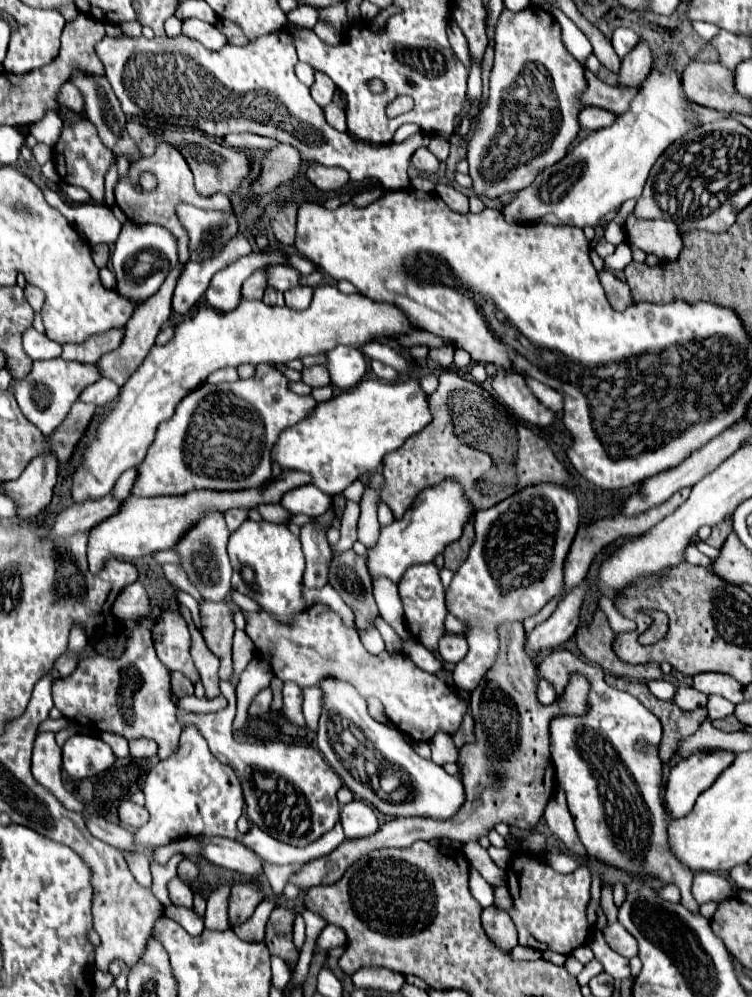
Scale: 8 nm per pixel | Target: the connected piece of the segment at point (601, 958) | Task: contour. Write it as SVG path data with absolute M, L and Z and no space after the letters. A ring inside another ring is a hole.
M593 931L591 949L593 949L597 961L603 965L603 971L609 973L613 979L623 981L623 979L631 979L631 977L633 977L633 975L631 975L631 969L629 969L629 959L621 957L619 953L615 953L615 951L607 945L607 941L605 941L605 937L603 937L601 931Z

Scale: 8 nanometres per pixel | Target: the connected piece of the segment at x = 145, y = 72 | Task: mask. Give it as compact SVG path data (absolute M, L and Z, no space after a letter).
M287 27L283 29L277 29L275 33L267 33L267 37L259 37L259 41L249 41L247 45L225 45L225 51L211 51L203 45L199 45L199 41L191 41L187 39L185 35L179 35L179 37L153 37L153 39L145 39L145 37L117 37L117 39L111 39L111 37L105 37L103 41L97 43L97 55L99 59L103 61L105 65L105 75L117 95L117 99L121 101L121 107L123 107L123 113L125 115L137 115L137 117L143 117L143 119L151 119L159 125L181 125L181 127L197 127L201 131L205 131L207 135L211 137L225 137L229 133L255 133L255 135L265 135L265 137L275 137L279 139L281 143L287 143L287 145L293 145L301 151L301 159L307 163L307 161L319 161L321 165L337 165L337 167L343 167L349 175L351 175L351 181L365 181L365 179L375 179L379 181L385 189L391 189L391 191L397 191L397 189L407 189L409 187L409 161L411 161L411 155L415 153L415 149L419 147L427 147L431 137L429 135L423 135L423 133L417 133L417 135L411 135L407 141L403 143L387 143L387 145L367 145L367 141L359 141L357 137L351 137L349 133L339 133L335 131L331 125L327 125L325 121L325 115L323 115L323 109L313 101L311 93L309 93L309 87L305 87L297 75L295 75L295 65L297 65L297 53L295 53L295 37L291 35L291 31Z

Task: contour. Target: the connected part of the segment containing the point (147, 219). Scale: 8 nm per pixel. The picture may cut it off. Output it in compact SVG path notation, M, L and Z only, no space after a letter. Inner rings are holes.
M165 139L157 141L157 149L155 149L153 157L139 159L135 165L129 167L127 175L117 181L117 185L115 185L115 203L121 207L121 211L127 215L127 219L133 221L133 223L157 223L157 225L163 225L163 227L171 229L173 235L179 241L179 261L181 263L187 263L191 255L189 255L189 249L187 249L187 229L183 229L183 225L179 225L179 219L175 217L175 209L177 209L179 203L189 203L189 205L195 205L199 209L213 209L213 211L223 211L223 213L235 213L239 219L243 217L243 211L239 211L239 207L235 207L231 203L231 199L221 195L221 193L217 193L213 197L201 197L195 191L193 173L191 173L189 165L187 165L185 157L179 153L177 147L173 147ZM141 173L155 175L155 179L157 179L155 189L145 191L139 185Z

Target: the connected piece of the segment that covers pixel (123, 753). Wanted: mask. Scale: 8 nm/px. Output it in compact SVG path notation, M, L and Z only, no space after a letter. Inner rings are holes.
M99 733L99 737L113 749L117 757L127 757L129 755L129 741L125 737L119 737L115 733Z

